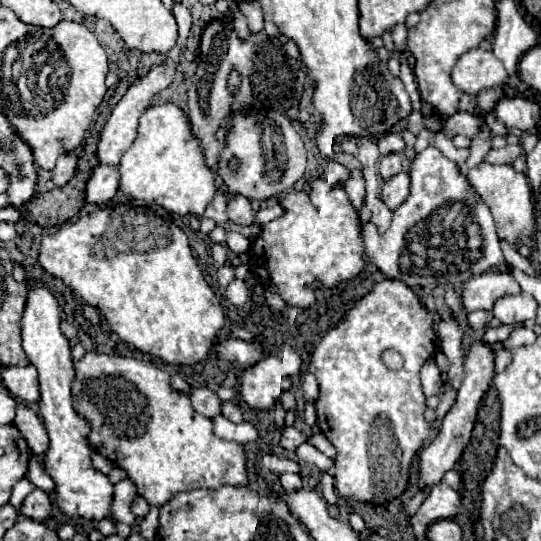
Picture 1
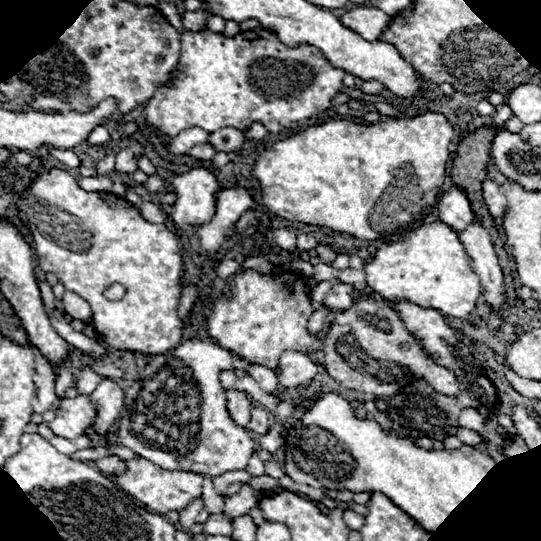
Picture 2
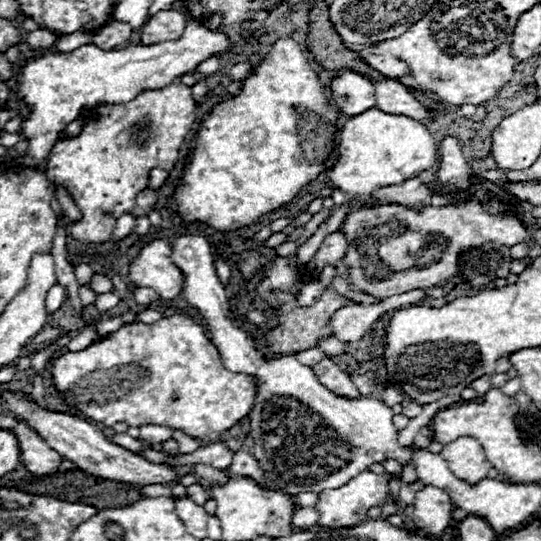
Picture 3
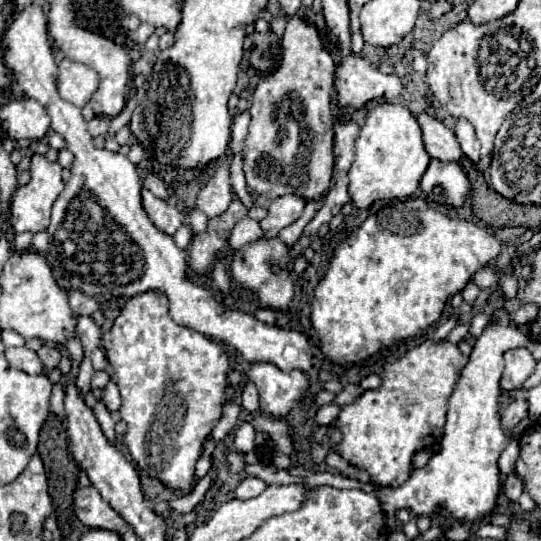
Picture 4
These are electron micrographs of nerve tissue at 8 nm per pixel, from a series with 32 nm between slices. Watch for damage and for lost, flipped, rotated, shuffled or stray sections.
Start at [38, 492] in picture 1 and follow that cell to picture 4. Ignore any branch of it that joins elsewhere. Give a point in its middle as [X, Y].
[512, 487]

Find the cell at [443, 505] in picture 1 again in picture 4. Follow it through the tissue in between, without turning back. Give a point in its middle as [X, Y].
[92, 511]

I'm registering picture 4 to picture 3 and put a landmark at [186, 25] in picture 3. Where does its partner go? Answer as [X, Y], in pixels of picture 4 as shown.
[518, 345]

